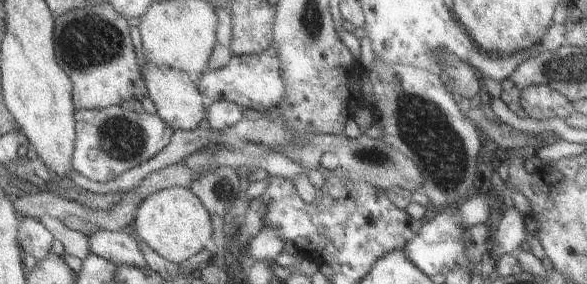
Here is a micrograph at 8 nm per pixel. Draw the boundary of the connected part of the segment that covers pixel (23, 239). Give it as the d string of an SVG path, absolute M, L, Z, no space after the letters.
M17 215L16 241L22 254L28 254L36 260L44 259L51 253L53 237L41 225L41 221L24 215Z

